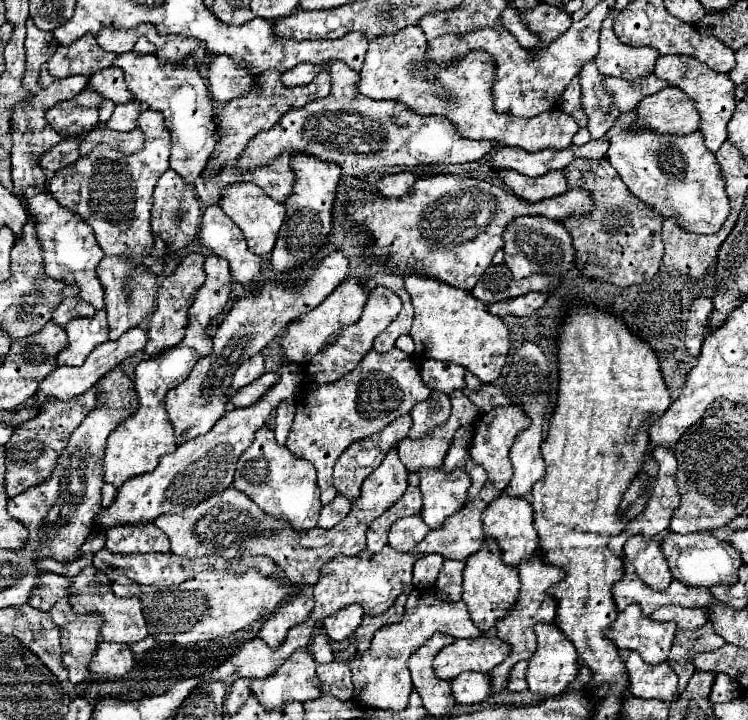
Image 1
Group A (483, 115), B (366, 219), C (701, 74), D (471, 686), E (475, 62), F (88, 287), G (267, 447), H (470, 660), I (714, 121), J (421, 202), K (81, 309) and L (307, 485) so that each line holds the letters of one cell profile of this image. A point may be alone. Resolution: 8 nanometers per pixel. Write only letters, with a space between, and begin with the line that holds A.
A E
B J
C I
D
F
G L
H
K

